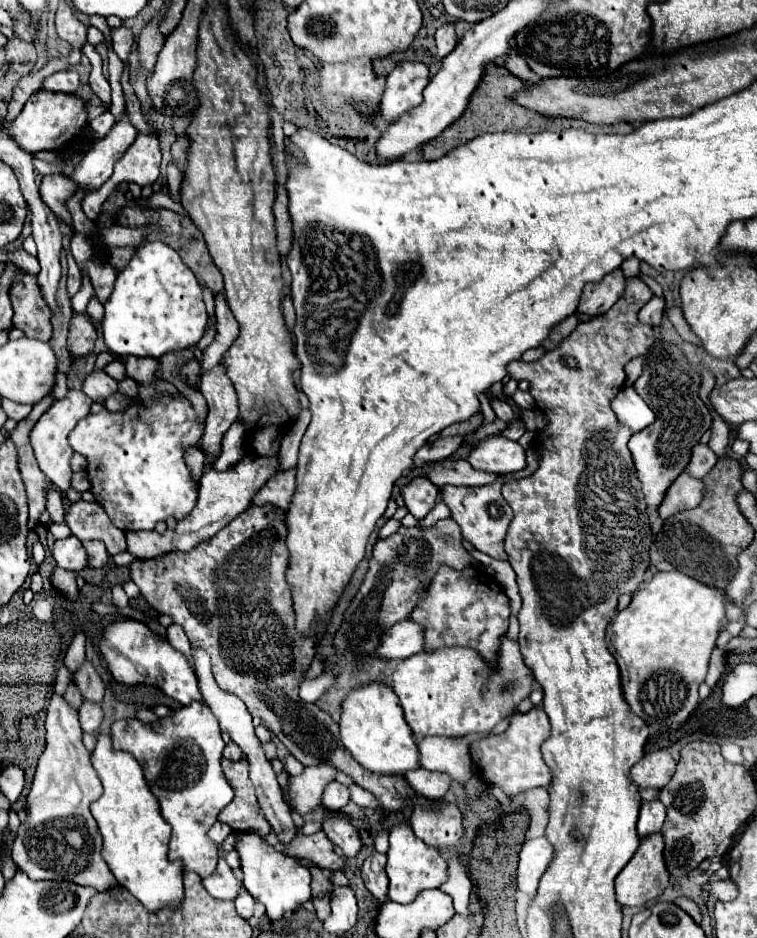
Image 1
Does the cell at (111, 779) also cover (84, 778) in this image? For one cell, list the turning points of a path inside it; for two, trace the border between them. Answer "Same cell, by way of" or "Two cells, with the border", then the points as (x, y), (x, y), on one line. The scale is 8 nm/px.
Two cells, with the border (91, 752), (92, 766), (101, 780), (103, 792), (98, 800), (90, 804), (90, 810), (92, 816), (96, 819), (98, 830), (101, 834)

